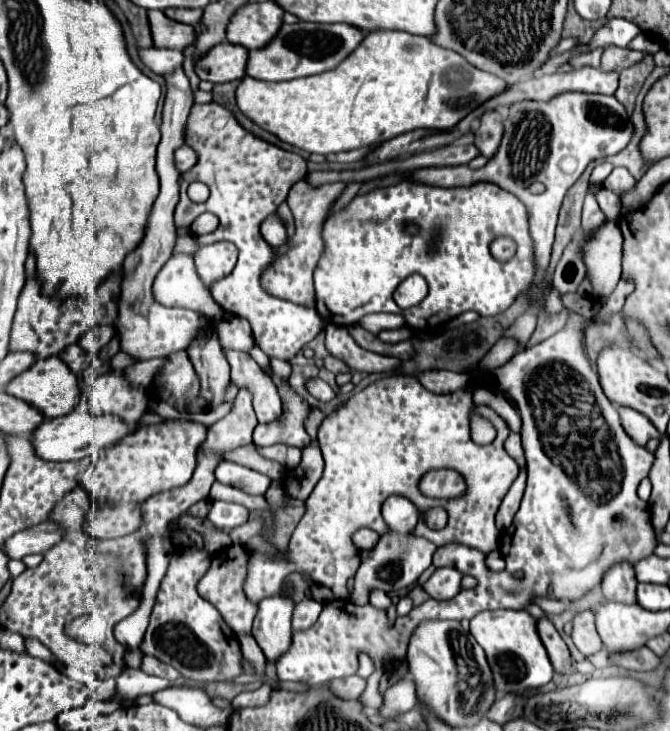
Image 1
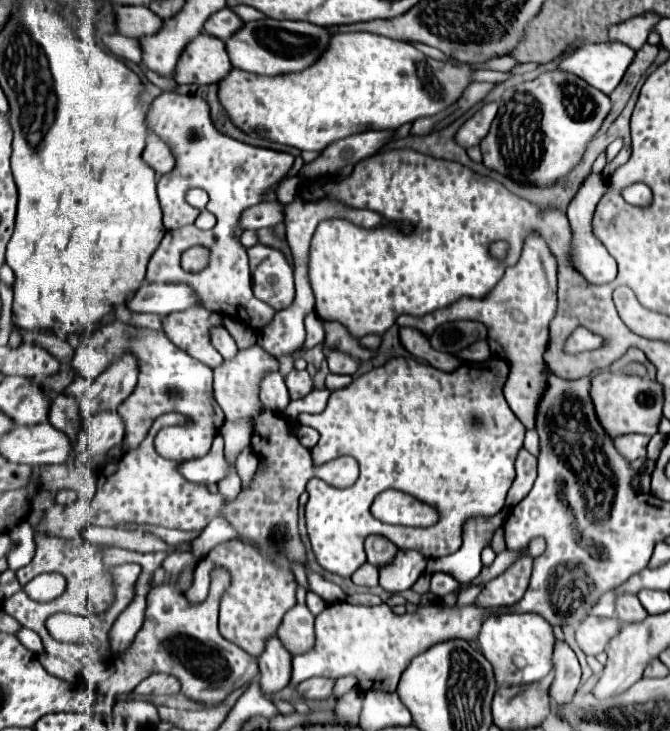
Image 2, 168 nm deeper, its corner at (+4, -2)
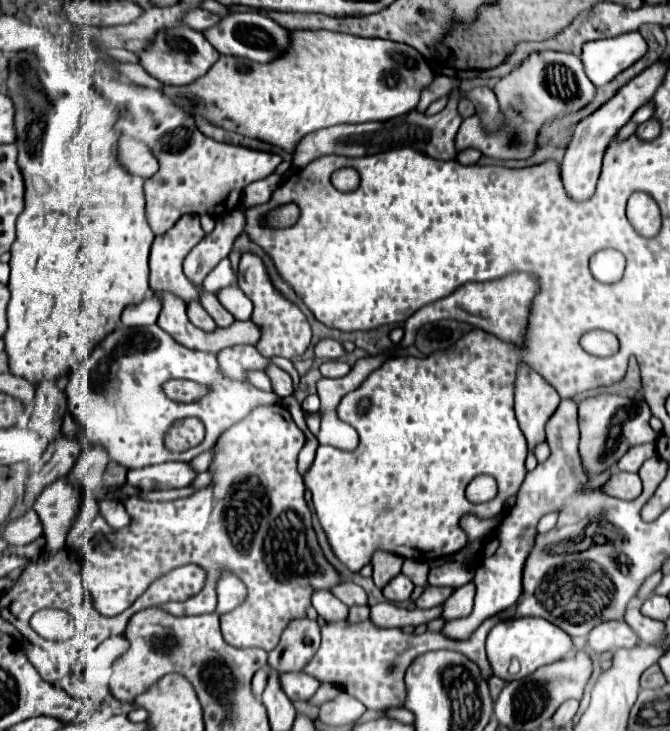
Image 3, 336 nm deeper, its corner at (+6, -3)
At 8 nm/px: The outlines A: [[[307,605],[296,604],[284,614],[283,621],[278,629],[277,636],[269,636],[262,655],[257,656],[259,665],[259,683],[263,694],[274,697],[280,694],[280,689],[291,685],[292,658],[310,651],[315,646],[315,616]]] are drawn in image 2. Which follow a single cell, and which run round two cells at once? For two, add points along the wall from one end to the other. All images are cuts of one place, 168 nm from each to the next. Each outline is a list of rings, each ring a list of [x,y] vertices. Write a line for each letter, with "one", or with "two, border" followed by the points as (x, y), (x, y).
A: two, border (277, 635), (284, 647), (293, 655)

